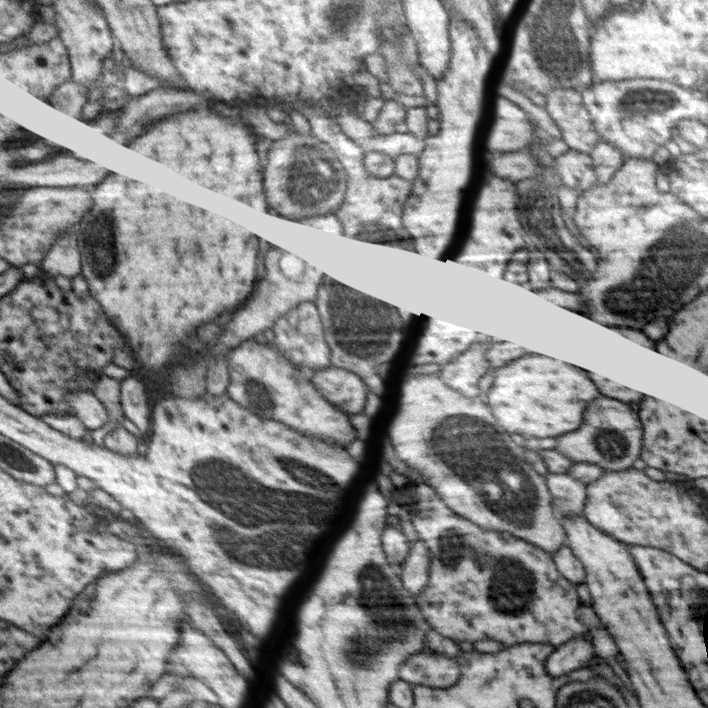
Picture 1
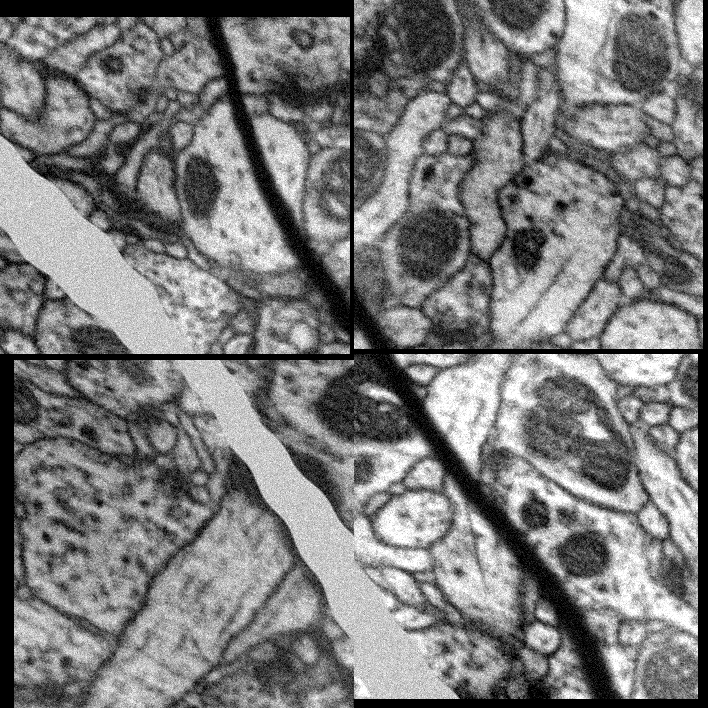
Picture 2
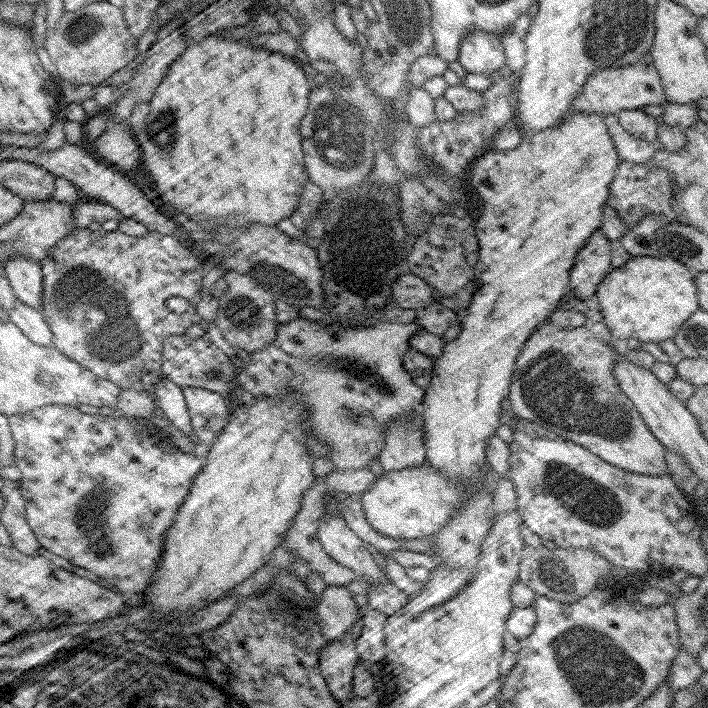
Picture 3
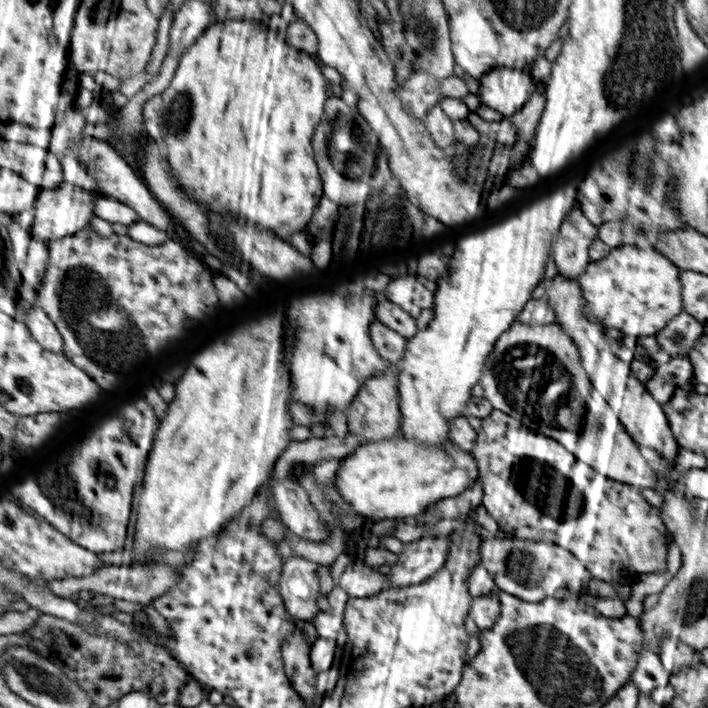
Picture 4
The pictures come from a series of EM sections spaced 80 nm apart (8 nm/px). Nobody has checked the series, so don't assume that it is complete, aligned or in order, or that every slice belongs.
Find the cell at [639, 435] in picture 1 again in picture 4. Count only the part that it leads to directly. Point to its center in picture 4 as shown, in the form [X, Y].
[681, 336]

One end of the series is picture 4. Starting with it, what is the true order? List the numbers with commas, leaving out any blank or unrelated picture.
4, 3, 2, 1

